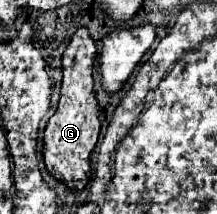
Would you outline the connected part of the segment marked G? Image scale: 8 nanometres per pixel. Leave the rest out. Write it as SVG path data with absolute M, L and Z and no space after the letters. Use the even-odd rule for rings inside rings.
M77 28L77 32L71 36L71 42L67 44L63 52L63 84L61 84L61 98L57 112L49 118L45 128L45 166L47 170L63 180L67 186L83 190L89 178L89 156L97 144L99 138L99 104L95 98L95 80L93 80L93 64L95 64L97 48L89 36L89 30Z

